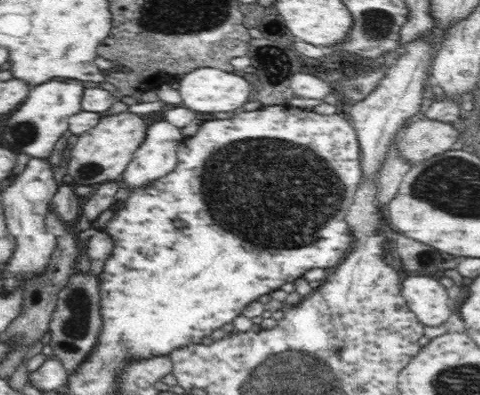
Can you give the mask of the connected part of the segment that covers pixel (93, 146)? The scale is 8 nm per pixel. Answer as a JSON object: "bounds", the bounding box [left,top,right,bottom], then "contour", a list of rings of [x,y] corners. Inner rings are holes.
{"bounds":[63,111,150,185],"contour":[[[128,111],[101,117],[93,129],[80,136],[71,146],[70,161],[64,166],[63,173],[70,175],[78,185],[118,181],[144,141],[148,127],[150,122],[146,116]]]}

